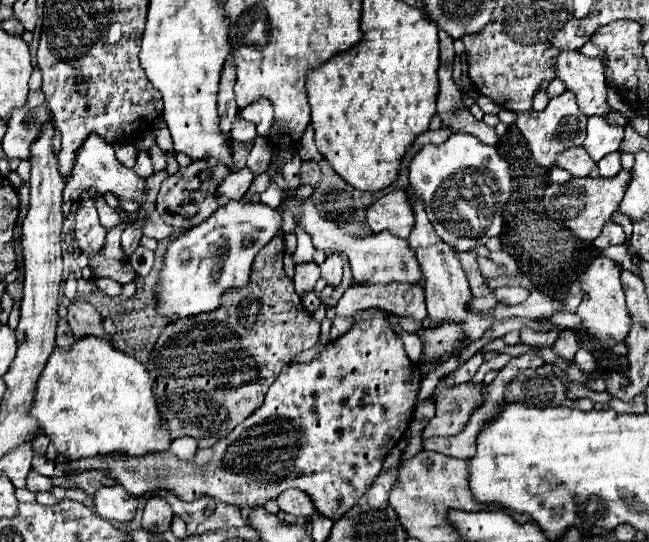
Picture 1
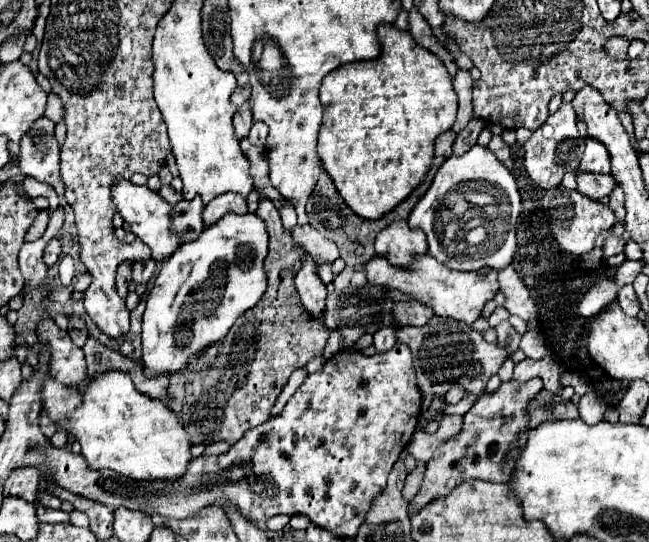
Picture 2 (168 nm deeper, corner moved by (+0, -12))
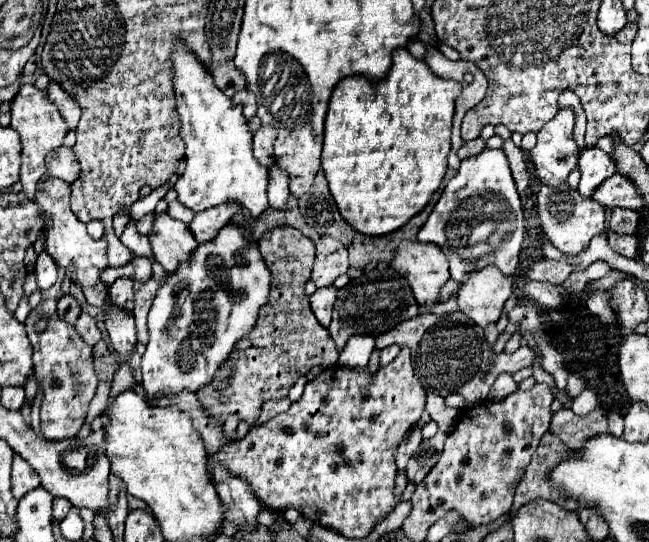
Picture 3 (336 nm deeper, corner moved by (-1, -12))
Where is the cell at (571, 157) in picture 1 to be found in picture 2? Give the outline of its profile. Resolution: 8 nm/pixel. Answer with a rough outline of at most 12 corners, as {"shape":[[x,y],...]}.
{"shape":[[576,172],[578,192],[600,200],[610,194],[610,174]]}

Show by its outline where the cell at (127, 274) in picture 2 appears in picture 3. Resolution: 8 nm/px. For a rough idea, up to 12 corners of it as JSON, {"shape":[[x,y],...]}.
{"shape":[[115,280],[109,300],[115,308],[133,310],[133,282]]}

